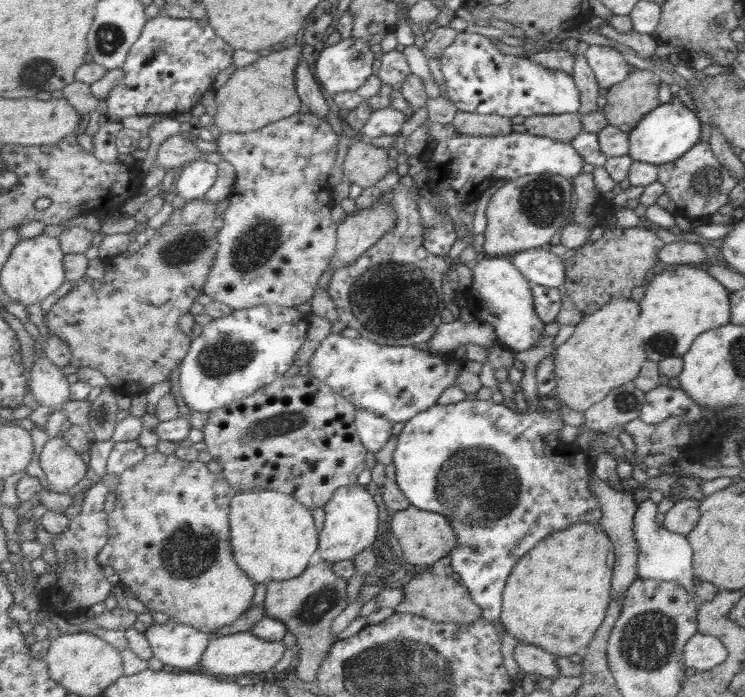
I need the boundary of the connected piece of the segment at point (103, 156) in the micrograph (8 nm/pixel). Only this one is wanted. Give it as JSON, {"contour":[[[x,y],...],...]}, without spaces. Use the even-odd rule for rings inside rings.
{"contour":[[[107,119],[104,121],[101,129],[94,135],[95,144],[94,153],[100,160],[115,163],[120,158],[123,151],[121,147],[119,134],[124,130],[124,123],[121,120]]]}

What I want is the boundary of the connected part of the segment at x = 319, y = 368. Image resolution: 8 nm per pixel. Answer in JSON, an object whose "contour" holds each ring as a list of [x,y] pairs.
{"contour":[[[332,333],[320,345],[310,365],[312,374],[354,401],[359,409],[405,424],[436,406],[443,392],[457,384],[466,367],[465,362],[451,354],[437,355],[413,345],[378,344],[366,337],[352,338],[340,333]]]}

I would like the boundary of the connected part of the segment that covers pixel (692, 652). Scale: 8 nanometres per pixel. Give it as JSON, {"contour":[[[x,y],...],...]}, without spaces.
{"contour":[[[697,633],[685,644],[684,661],[686,667],[697,671],[707,671],[726,660],[728,651],[716,636]]]}

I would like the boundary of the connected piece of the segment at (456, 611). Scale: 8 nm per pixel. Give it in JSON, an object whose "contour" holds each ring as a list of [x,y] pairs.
{"contour":[[[430,570],[412,579],[404,591],[406,598],[397,606],[398,613],[414,613],[449,623],[475,623],[485,616],[485,609],[474,600],[473,593],[456,575],[439,575]]]}

